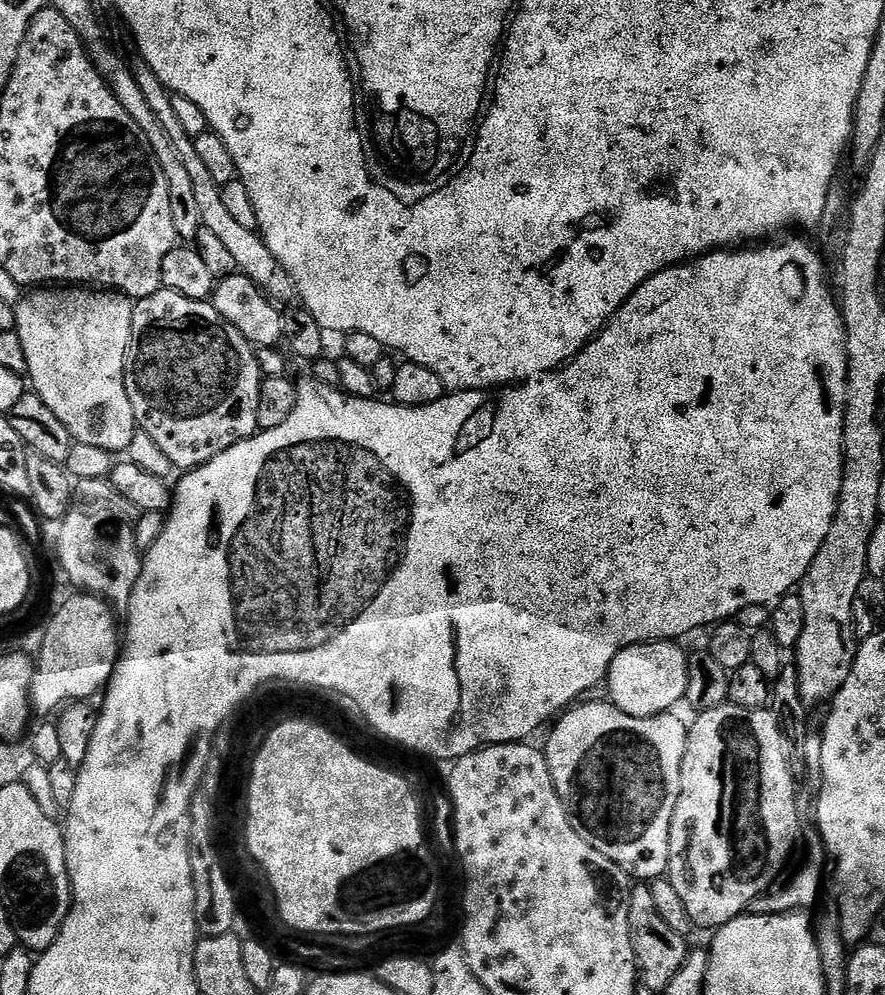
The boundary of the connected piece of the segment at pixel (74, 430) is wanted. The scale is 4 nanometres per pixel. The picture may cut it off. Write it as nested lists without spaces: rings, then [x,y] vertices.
[[[52,286],[47,290],[32,290],[15,307],[15,332],[22,338],[28,363],[27,379],[36,395],[54,410],[58,422],[66,426],[75,442],[99,446],[113,454],[127,453],[138,431],[134,410],[124,385],[124,355],[130,346],[132,297],[115,290],[97,290],[92,286]]]

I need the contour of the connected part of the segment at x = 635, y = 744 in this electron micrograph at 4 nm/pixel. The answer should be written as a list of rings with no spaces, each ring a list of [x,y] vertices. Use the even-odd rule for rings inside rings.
[[[611,702],[584,703],[569,707],[551,725],[548,745],[543,745],[554,786],[573,826],[586,842],[590,842],[590,846],[594,846],[594,850],[606,854],[606,858],[610,858],[630,878],[640,882],[659,880],[668,870],[670,828],[674,808],[678,806],[678,794],[682,790],[682,762],[686,758],[689,725],[683,724],[672,712],[634,718],[618,710]]]

